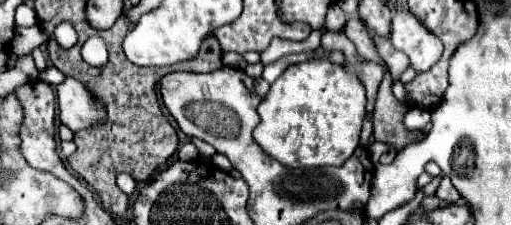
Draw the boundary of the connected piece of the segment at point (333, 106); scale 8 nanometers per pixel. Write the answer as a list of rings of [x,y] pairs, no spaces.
[[[305,61],[293,63],[271,85],[269,93],[259,105],[259,125],[253,131],[253,139],[263,147],[267,155],[287,167],[327,167],[341,165],[351,157],[359,145],[359,133],[365,119],[365,91],[355,75],[347,75],[341,65],[331,61]]]

